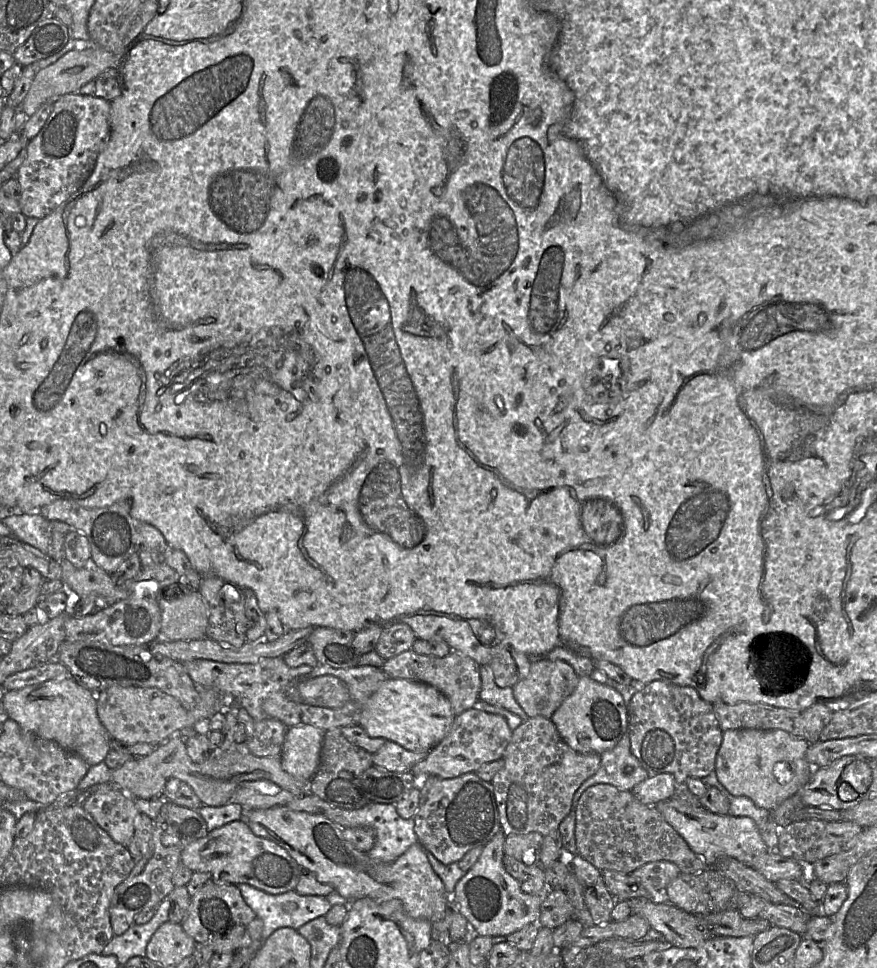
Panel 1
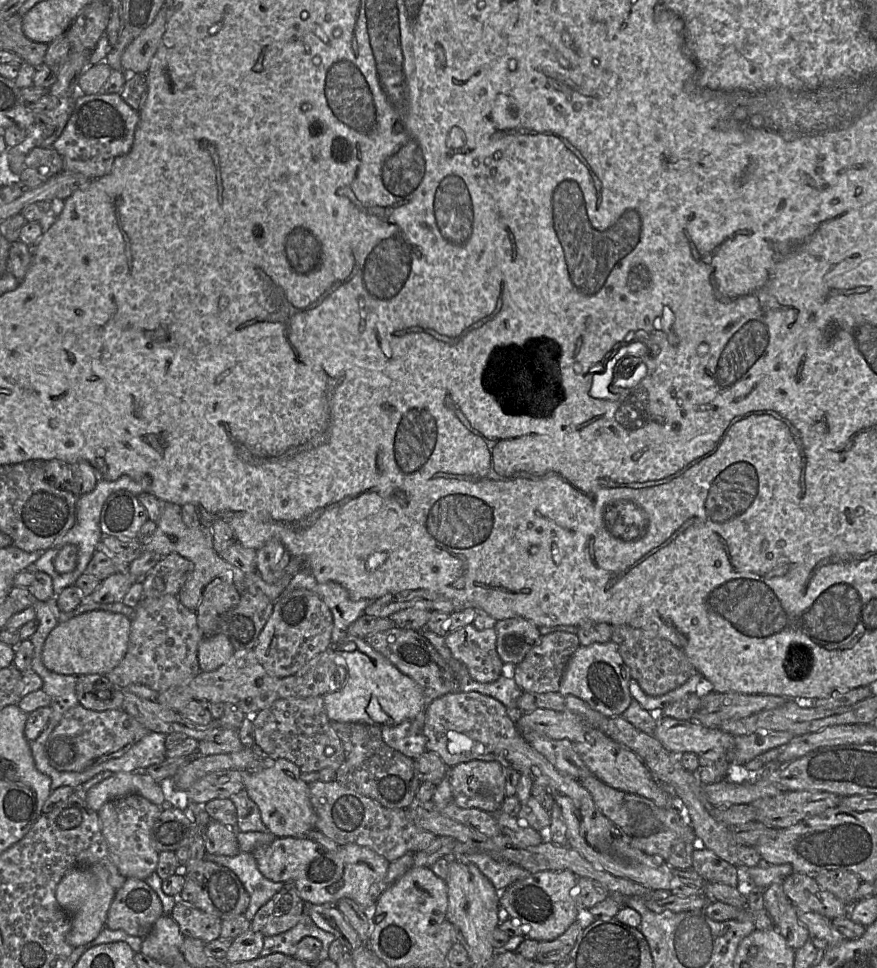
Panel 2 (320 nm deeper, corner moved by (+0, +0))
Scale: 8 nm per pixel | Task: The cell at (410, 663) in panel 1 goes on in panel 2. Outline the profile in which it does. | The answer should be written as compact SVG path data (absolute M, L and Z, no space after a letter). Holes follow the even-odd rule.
M481 617L479 621L473 624L466 625L454 632L449 632L445 638L445 644L447 648L451 651L452 656L459 662L465 665L468 670L470 677L480 683L491 683L496 681L503 672L503 662L499 657L496 650L496 631L494 629L493 623L497 621L490 621L486 617Z

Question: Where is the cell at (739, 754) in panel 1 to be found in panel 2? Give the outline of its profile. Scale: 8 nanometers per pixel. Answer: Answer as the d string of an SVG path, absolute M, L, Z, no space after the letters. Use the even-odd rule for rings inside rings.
M779 880L764 890L765 909L787 944L797 950L809 939L809 931L798 920L797 908L784 893L782 884Z

